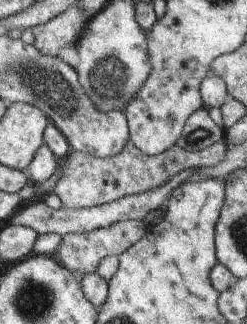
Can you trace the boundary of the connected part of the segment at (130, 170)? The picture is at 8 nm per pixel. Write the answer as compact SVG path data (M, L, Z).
M129 139L121 151L108 158L96 158L89 154L71 151L64 160L59 162L63 167L62 174L53 187L52 193L59 197L62 207L94 208L128 195L155 189L184 170L197 170L217 165L225 157L226 146L227 143L223 139L196 152L188 152L173 145L163 153L148 156L141 153Z

